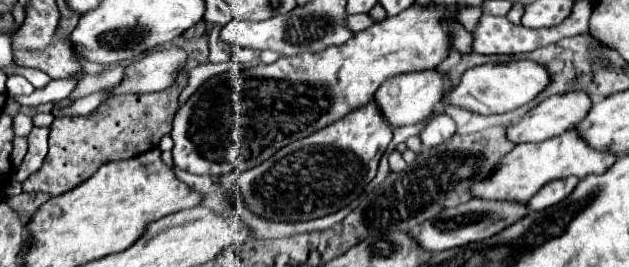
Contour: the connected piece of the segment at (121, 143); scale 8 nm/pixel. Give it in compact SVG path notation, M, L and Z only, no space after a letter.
M180 72L176 82L152 94L122 94L104 100L92 114L76 118L56 118L50 126L50 150L38 172L30 174L22 188L24 192L48 192L50 196L64 194L88 180L102 164L112 160L128 160L156 148L162 136L170 134L172 120L178 110L178 96L188 84L188 72Z

